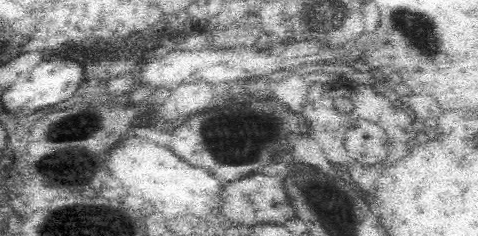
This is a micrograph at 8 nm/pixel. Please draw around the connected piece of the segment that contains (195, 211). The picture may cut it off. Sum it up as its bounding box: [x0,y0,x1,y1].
[107,138,222,218]

